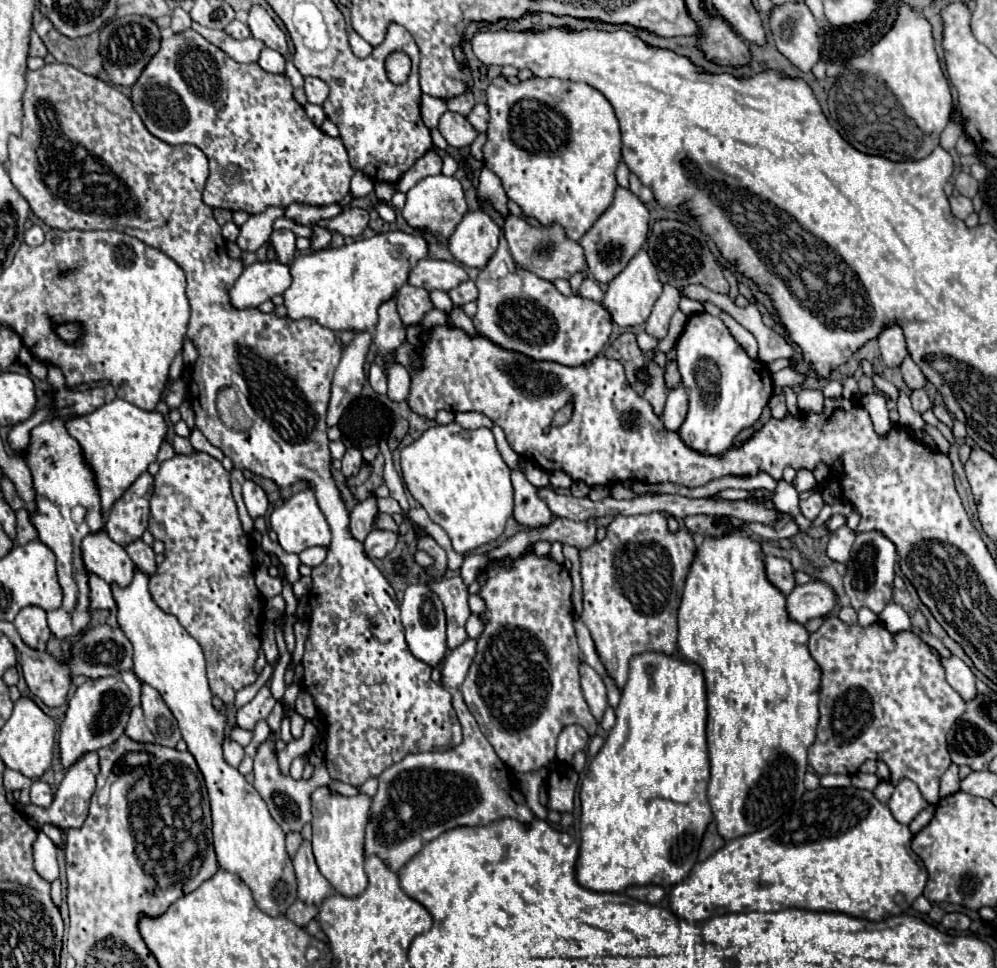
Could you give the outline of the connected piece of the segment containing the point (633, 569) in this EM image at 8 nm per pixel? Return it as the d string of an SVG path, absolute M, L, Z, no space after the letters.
M661 512L615 516L605 540L581 550L583 614L601 662L619 688L625 686L627 666L641 652L677 652L677 610L681 590L695 552L687 528L671 532Z

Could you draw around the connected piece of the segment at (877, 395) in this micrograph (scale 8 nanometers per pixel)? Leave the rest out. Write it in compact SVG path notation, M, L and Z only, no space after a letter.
M873 392L873 394L865 394L861 398L863 408L871 414L871 420L875 424L875 430L879 436L887 434L887 430L891 428L891 420L889 420L889 408L887 408L887 398L881 392Z

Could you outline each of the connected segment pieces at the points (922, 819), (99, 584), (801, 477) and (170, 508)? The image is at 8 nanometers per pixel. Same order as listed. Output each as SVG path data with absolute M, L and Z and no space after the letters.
M927 806L927 808L909 824L909 830L911 830L913 834L917 834L921 828L925 828L925 826L929 824L929 820L933 818L933 812L935 812L935 806Z
M91 574L91 580L89 580L89 588L91 588L91 608L93 610L113 610L117 604L113 600L113 594L111 594L111 588L105 580L101 580L99 576Z
M799 470L799 472L797 472L795 488L797 488L799 492L809 492L809 490L815 490L817 486L819 486L819 482L815 480L813 472L809 472L809 470Z
M195 452L189 456L177 454L175 458L161 464L151 496L149 532L155 536L155 540L165 544L165 562L157 568L157 574L149 578L151 598L163 612L177 616L179 624L201 644L207 660L211 692L213 696L219 696L223 702L231 704L241 688L257 680L253 666L261 646L259 622L263 612L263 598L255 586L249 536L243 532L239 522L237 506L231 496L229 472L217 458L205 452Z

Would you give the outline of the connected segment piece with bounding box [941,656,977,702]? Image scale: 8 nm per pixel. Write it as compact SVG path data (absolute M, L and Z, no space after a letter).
M951 656L951 658L941 660L941 662L943 662L945 676L947 676L947 682L951 684L951 688L965 702L973 700L977 696L977 688L975 688L975 674L969 670L969 666L957 656Z

